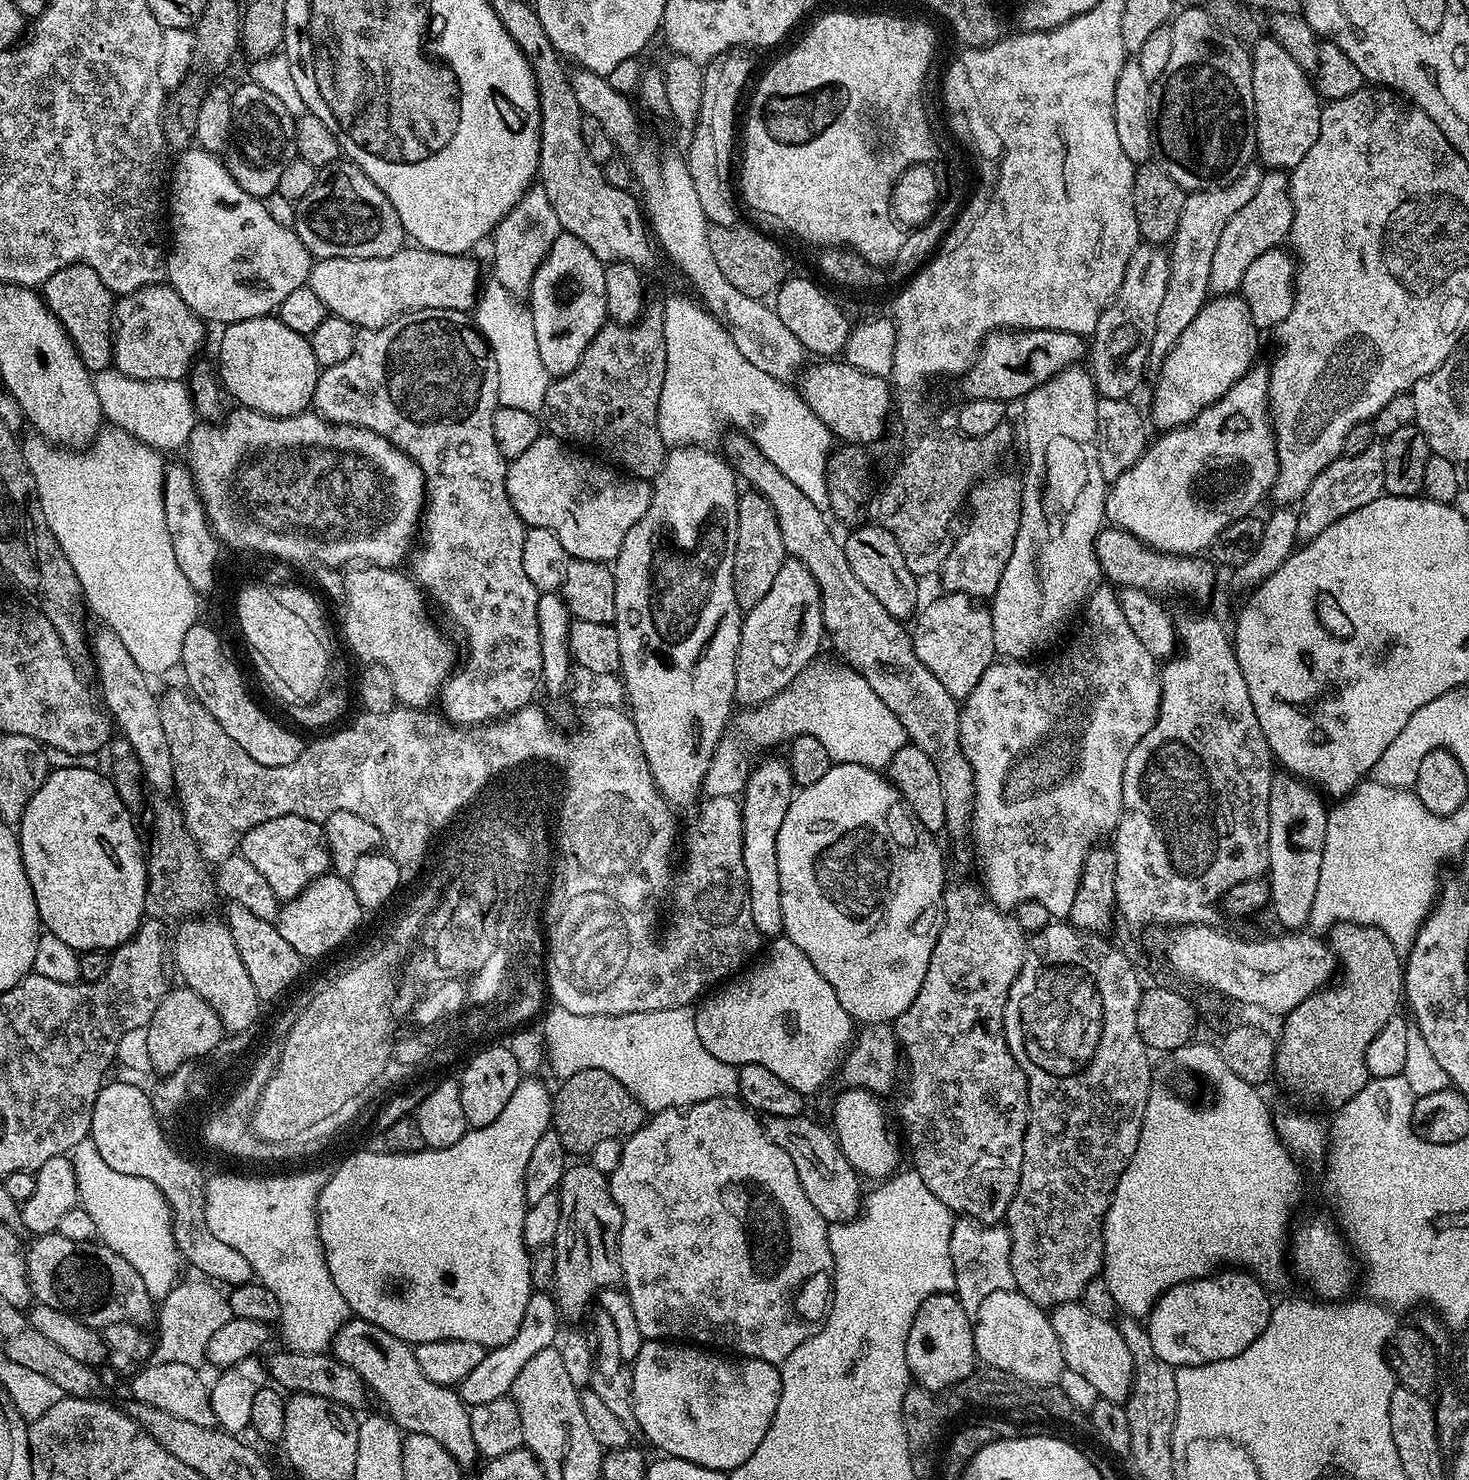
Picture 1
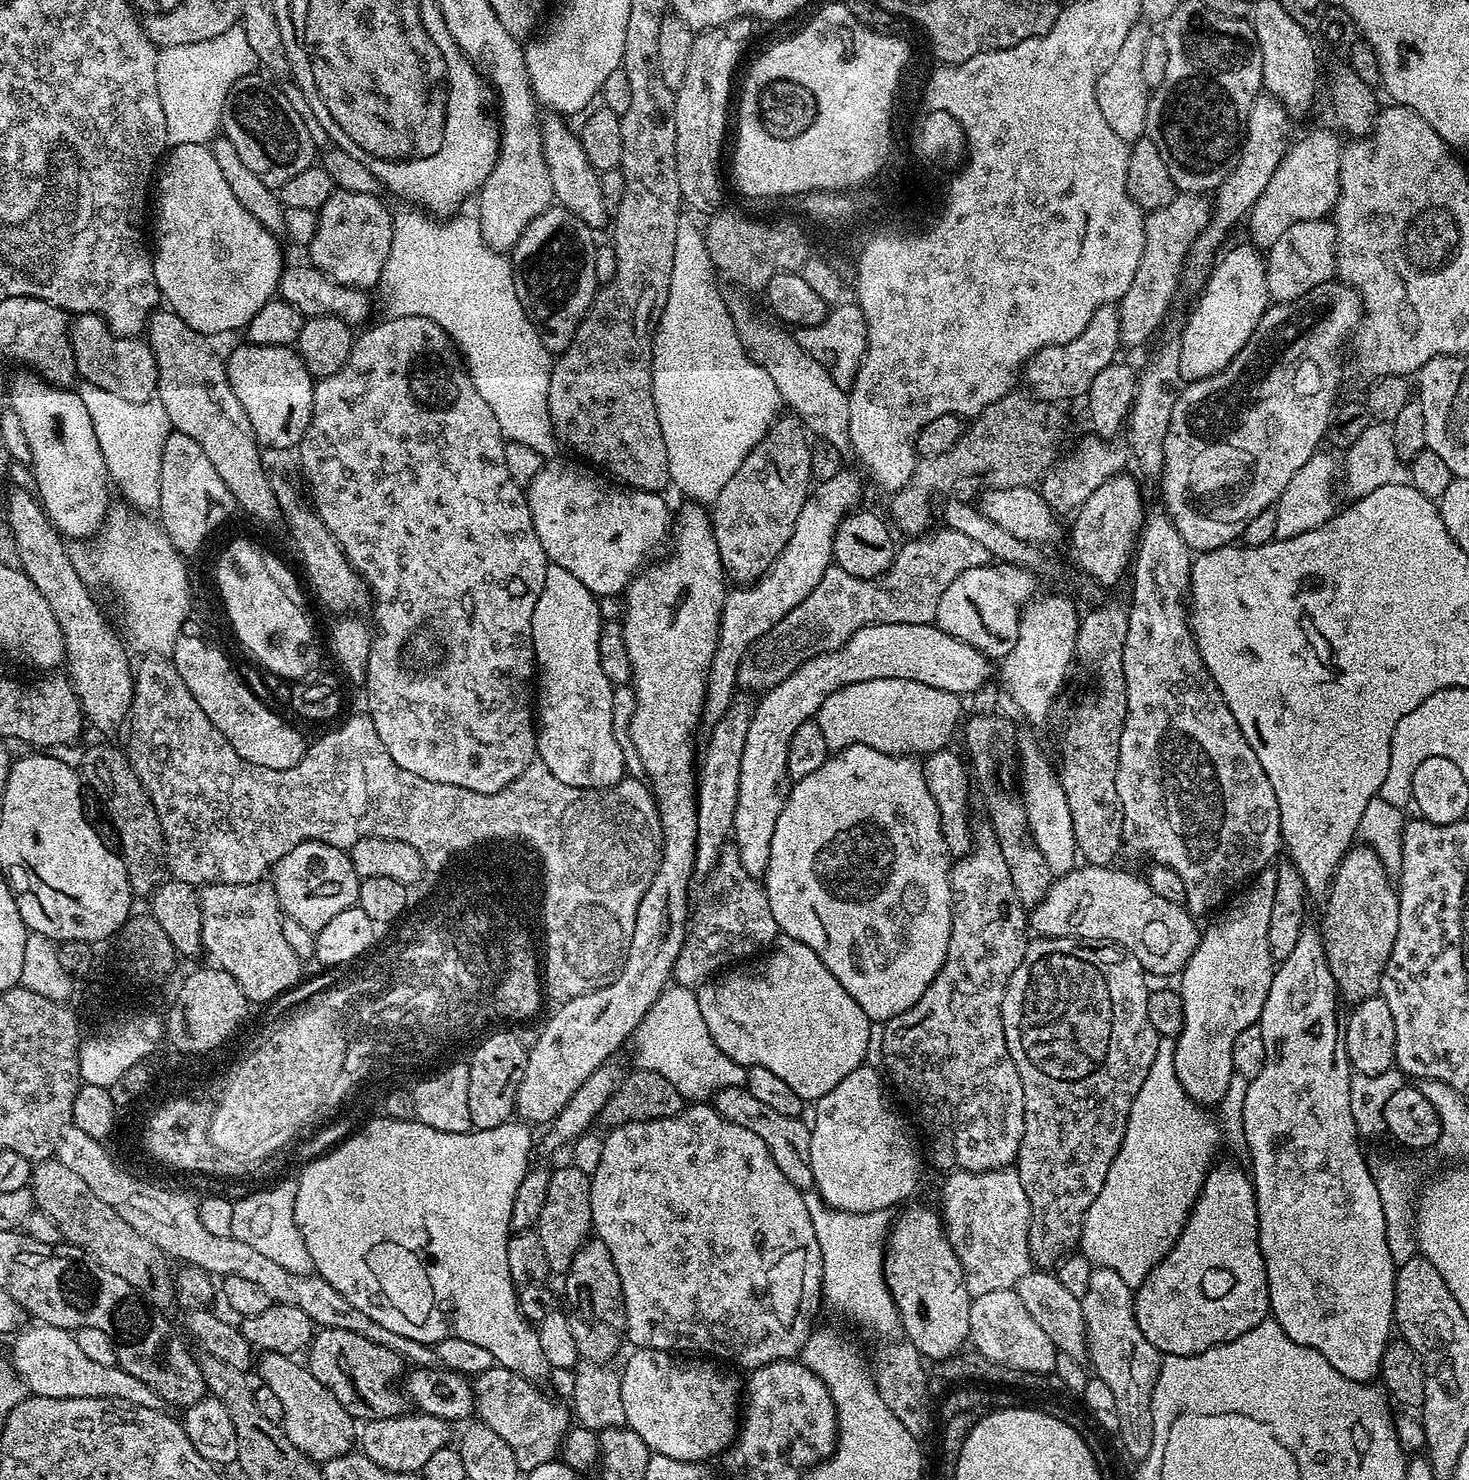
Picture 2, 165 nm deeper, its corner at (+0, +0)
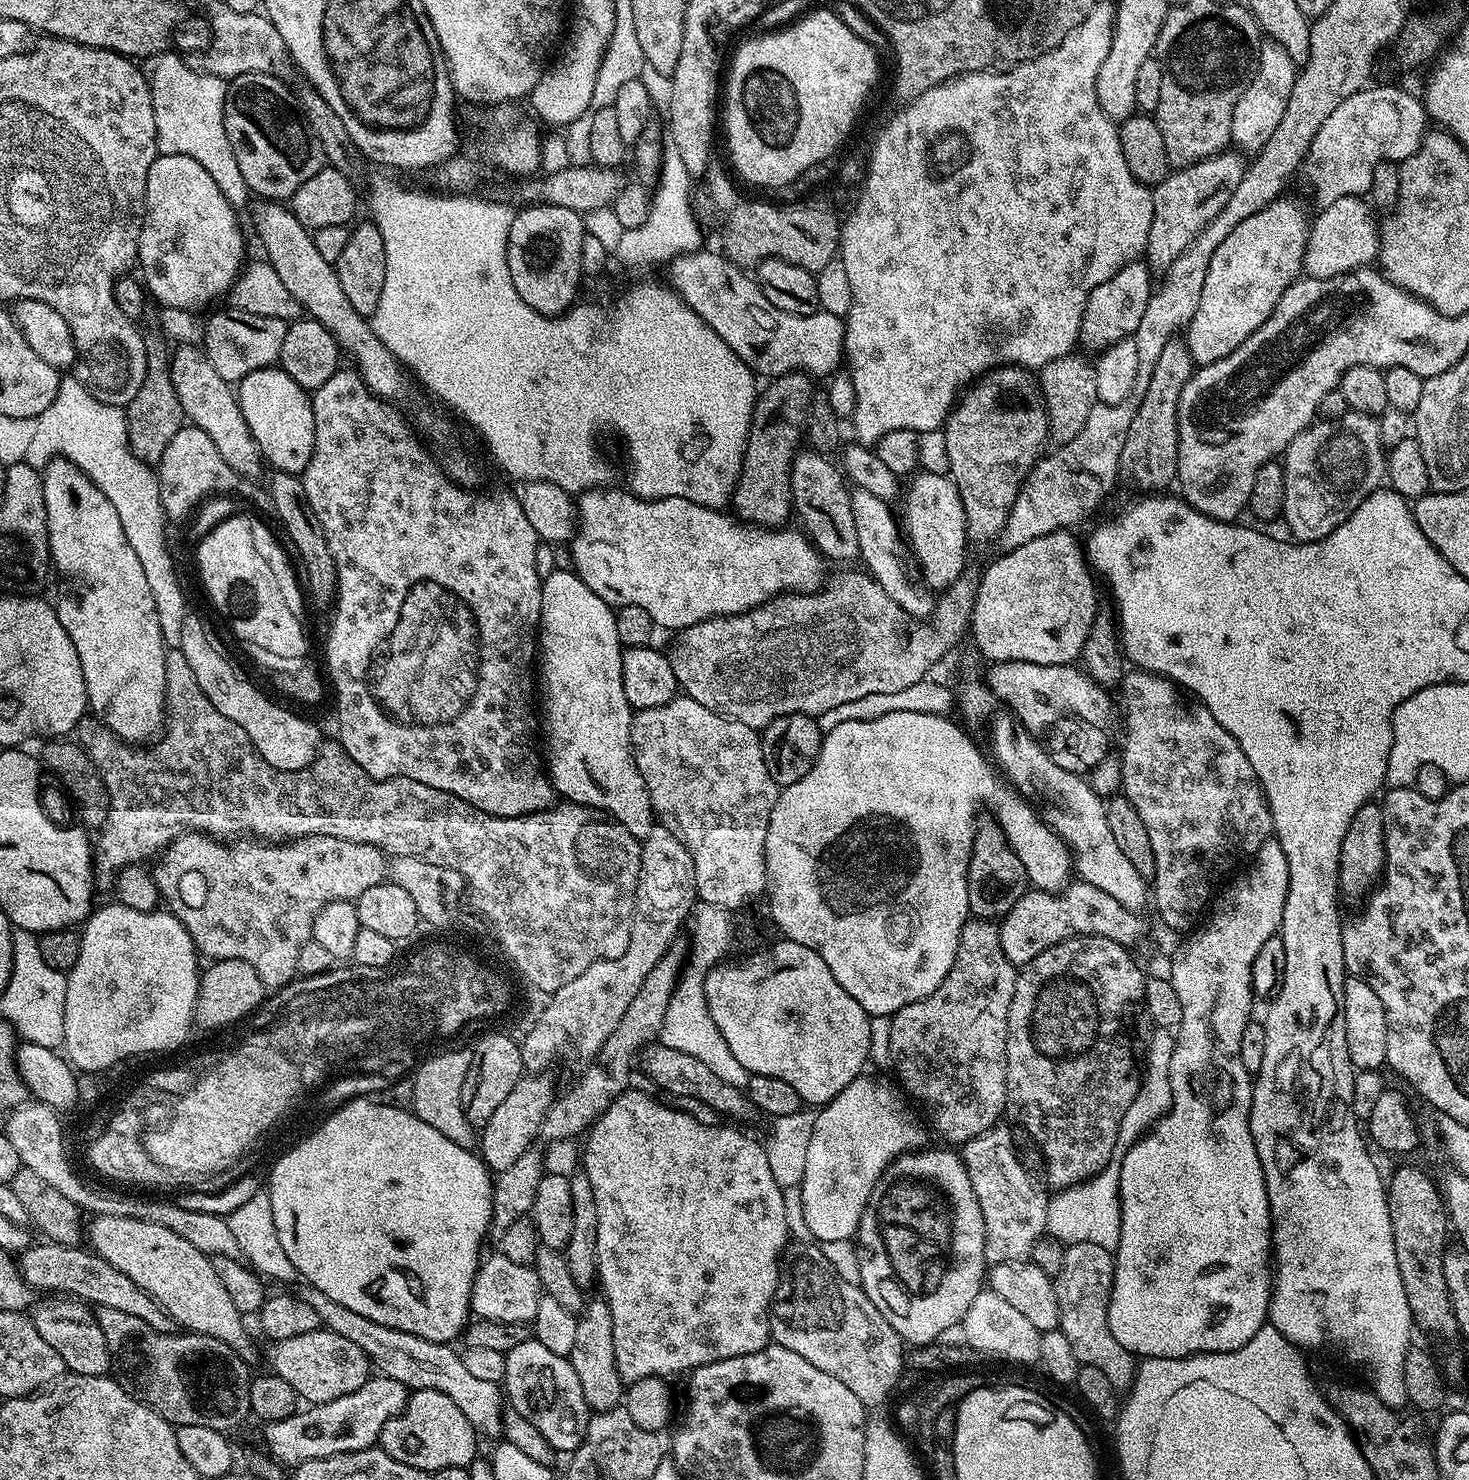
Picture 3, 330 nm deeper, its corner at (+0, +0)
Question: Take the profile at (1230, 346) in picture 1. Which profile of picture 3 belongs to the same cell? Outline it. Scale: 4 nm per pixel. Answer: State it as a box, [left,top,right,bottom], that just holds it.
[1186,199,1310,365]

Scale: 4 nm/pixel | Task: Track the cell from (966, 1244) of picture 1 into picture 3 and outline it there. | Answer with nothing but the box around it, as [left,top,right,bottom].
[962,1122,1049,1265]

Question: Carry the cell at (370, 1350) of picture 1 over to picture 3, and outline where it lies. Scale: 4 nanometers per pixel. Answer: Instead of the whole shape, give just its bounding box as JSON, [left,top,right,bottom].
[272,1326,370,1405]

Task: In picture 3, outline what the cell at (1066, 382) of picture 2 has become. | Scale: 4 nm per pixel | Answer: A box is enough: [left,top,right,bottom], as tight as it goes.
[1079,262,1154,350]

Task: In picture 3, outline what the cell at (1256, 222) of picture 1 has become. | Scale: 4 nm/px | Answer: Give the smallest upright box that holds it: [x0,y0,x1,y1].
[1302,84,1430,205]

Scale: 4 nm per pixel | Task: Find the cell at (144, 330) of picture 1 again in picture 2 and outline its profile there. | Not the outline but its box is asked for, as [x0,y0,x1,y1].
[68,312,158,402]

